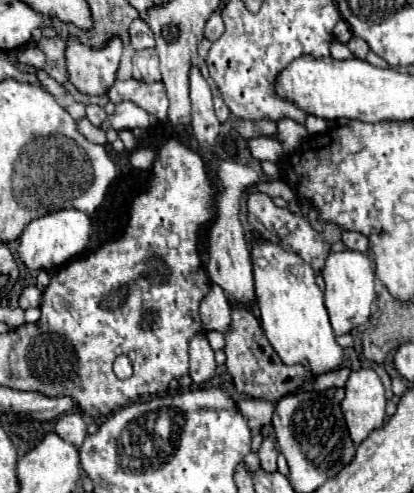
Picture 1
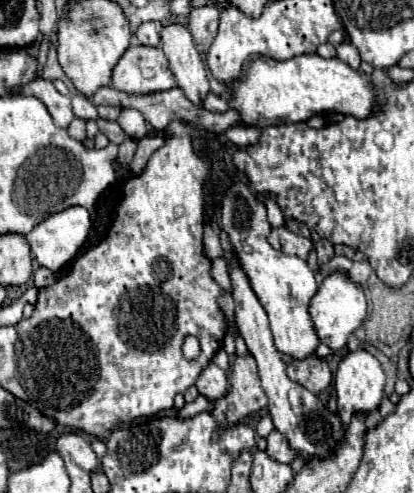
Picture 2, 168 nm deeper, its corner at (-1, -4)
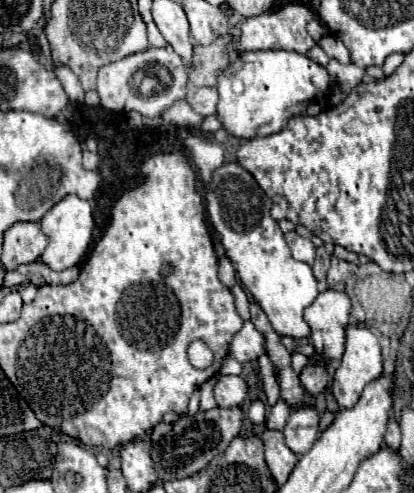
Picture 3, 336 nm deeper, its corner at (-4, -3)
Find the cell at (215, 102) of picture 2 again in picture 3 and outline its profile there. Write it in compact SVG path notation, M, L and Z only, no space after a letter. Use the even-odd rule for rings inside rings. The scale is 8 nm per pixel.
M196 88L192 96L186 98L186 102L202 116L216 114L216 104L218 104L218 92L216 88Z

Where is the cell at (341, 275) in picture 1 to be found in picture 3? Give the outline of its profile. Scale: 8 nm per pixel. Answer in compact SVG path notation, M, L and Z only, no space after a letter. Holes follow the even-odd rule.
M326 290L304 310L310 326L310 344L324 360L340 360L344 354L344 330L350 316L350 298L346 292Z

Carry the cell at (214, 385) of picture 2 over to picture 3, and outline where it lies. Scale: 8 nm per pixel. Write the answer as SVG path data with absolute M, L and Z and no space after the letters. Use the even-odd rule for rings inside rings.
M220 376L214 396L220 408L236 408L246 402L248 392L250 392L250 386L242 376Z

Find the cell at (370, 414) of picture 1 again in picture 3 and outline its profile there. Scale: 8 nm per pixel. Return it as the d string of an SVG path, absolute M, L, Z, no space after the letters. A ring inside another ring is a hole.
M346 326L346 344L344 344L344 356L342 356L342 364L334 374L334 382L332 382L332 394L338 402L340 408L352 408L364 386L372 380L376 380L382 374L382 354L380 354L380 344L378 338L372 334L370 328L366 326Z

